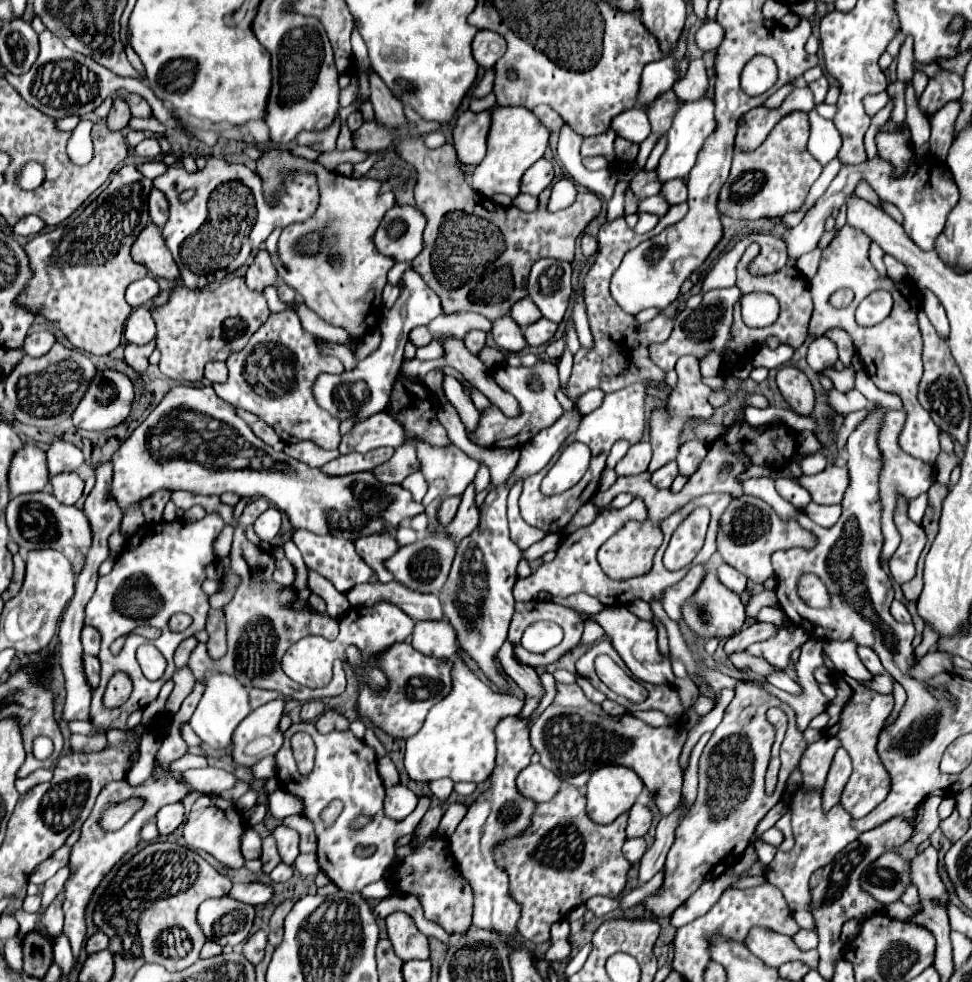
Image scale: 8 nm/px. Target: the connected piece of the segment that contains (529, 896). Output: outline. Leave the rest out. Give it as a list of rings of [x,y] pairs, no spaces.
[[[564,786],[550,802],[538,804],[532,826],[516,840],[506,842],[496,848],[496,862],[506,868],[510,876],[510,892],[522,906],[522,918],[518,922],[518,932],[524,940],[530,942],[548,942],[550,926],[558,920],[564,920],[574,908],[586,904],[592,896],[618,898],[626,886],[630,862],[622,854],[622,846],[626,842],[626,822],[628,814],[618,816],[612,824],[602,826],[588,818],[586,814],[586,798],[574,786]]]

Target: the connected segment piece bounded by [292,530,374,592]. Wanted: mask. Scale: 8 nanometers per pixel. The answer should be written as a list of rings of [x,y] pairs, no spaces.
[[[296,530],[292,540],[296,542],[306,566],[320,572],[322,576],[326,576],[336,586],[336,590],[340,590],[340,592],[346,592],[356,584],[366,583],[374,576],[370,566],[366,566],[366,562],[356,554],[354,544],[346,538],[320,536],[307,530]]]

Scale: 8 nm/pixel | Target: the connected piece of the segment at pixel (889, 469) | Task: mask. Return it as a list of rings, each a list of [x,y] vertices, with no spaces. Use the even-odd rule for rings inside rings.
[[[904,410],[886,412],[884,424],[882,424],[882,430],[880,430],[880,438],[878,438],[882,456],[884,456],[884,466],[882,466],[882,474],[880,474],[880,502],[884,506],[884,510],[882,510],[882,532],[884,532],[882,558],[890,558],[894,554],[894,550],[898,548],[898,544],[900,544],[900,532],[896,530],[896,524],[894,524],[896,500],[904,496],[904,498],[908,498],[908,502],[912,502],[912,498],[918,498],[920,494],[928,492],[930,484],[934,484],[934,468],[924,464],[918,458],[912,458],[898,444],[898,434],[900,434],[900,430],[904,426],[904,418],[906,418]]]

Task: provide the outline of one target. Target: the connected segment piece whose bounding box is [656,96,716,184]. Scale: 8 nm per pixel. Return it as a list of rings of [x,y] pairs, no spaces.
[[[706,96],[698,102],[684,102],[678,110],[672,128],[668,130],[668,146],[656,166],[656,178],[658,182],[670,182],[674,178],[684,178],[690,174],[692,166],[696,164],[696,158],[700,154],[700,146],[704,146],[708,134],[716,130],[716,118],[714,118],[714,102]]]

